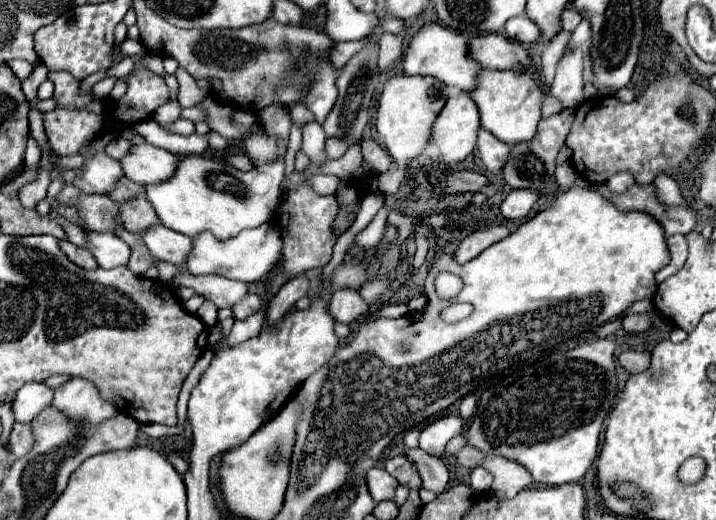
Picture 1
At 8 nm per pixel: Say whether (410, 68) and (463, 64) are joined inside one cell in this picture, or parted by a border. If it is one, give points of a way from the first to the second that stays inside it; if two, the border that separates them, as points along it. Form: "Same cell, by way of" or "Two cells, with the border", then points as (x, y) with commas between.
Same cell, by way of (427, 52)

